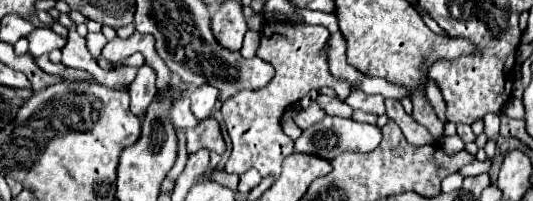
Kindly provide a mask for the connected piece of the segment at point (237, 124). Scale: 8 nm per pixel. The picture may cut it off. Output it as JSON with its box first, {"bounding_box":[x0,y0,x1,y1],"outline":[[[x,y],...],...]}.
{"bounding_box":[221,23,349,177],"outline":[[[267,23],[263,27],[257,57],[269,61],[275,67],[275,77],[273,81],[269,81],[269,85],[265,85],[265,89],[237,93],[221,105],[223,121],[233,145],[231,157],[225,163],[227,173],[241,175],[247,169],[255,167],[263,177],[265,175],[279,177],[283,159],[293,153],[293,139],[283,135],[279,123],[285,109],[301,101],[311,89],[321,87],[331,87],[343,101],[349,97],[349,85],[345,81],[335,79],[329,73],[325,55],[327,39],[329,31],[325,27],[307,27],[307,25],[289,27],[285,23]]]}

